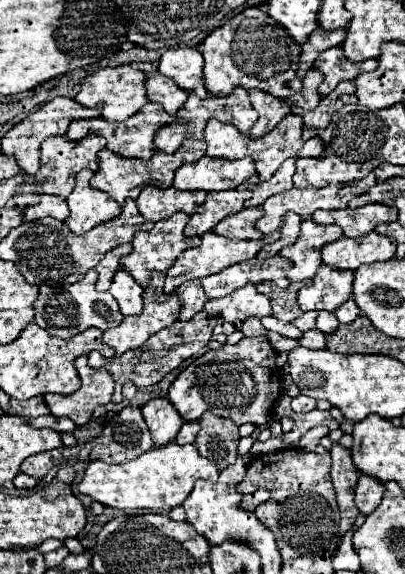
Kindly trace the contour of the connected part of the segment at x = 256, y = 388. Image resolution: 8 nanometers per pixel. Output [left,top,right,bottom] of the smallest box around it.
[167,336,281,426]

